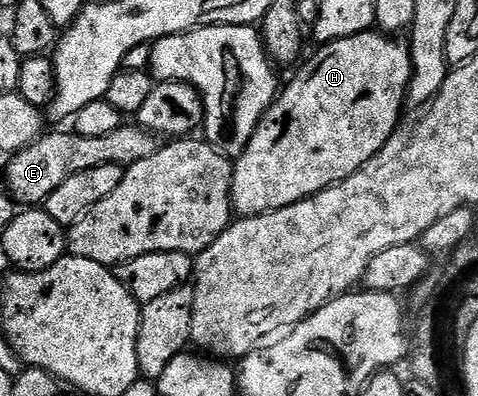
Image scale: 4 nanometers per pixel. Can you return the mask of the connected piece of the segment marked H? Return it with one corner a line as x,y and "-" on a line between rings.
370,30
363,34
355,34
351,38
339,38
329,44
321,44
320,47
318,47
318,52
315,53
305,65
302,63
300,67
296,69
298,72
294,74
293,81
291,81
286,88
284,85
284,87
278,91
277,97
273,99
273,105
263,114
263,118
259,122
255,134
251,134
251,142
247,142
245,151
236,157
235,163
233,164
231,198
233,200
234,213
236,213
238,217
262,216
268,212
283,210
283,206
291,206
295,202
319,194
323,190
327,190
331,186
343,182
351,174
358,172
364,164
371,162
371,158
375,158
375,154
379,154
379,150
383,150
383,146
386,142
392,138
394,132
398,131
400,124
397,123
401,120
401,111
406,111
409,83
413,77
413,63
411,62
409,45
402,41
400,44
397,40
400,39
390,38
386,33
380,30

